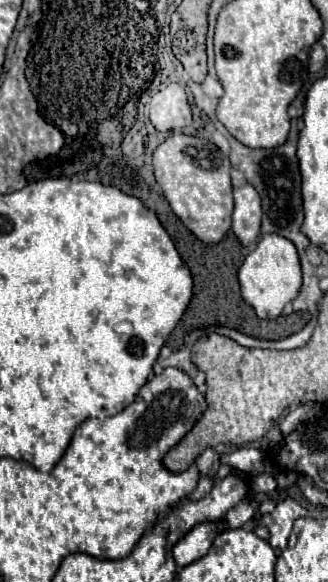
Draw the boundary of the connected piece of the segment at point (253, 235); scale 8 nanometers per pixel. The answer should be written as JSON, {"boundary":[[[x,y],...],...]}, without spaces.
{"boundary":[[[249,184],[243,188],[237,188],[233,192],[235,208],[233,208],[233,220],[231,230],[235,232],[241,246],[249,246],[257,240],[259,228],[261,228],[261,198],[257,190]]]}

